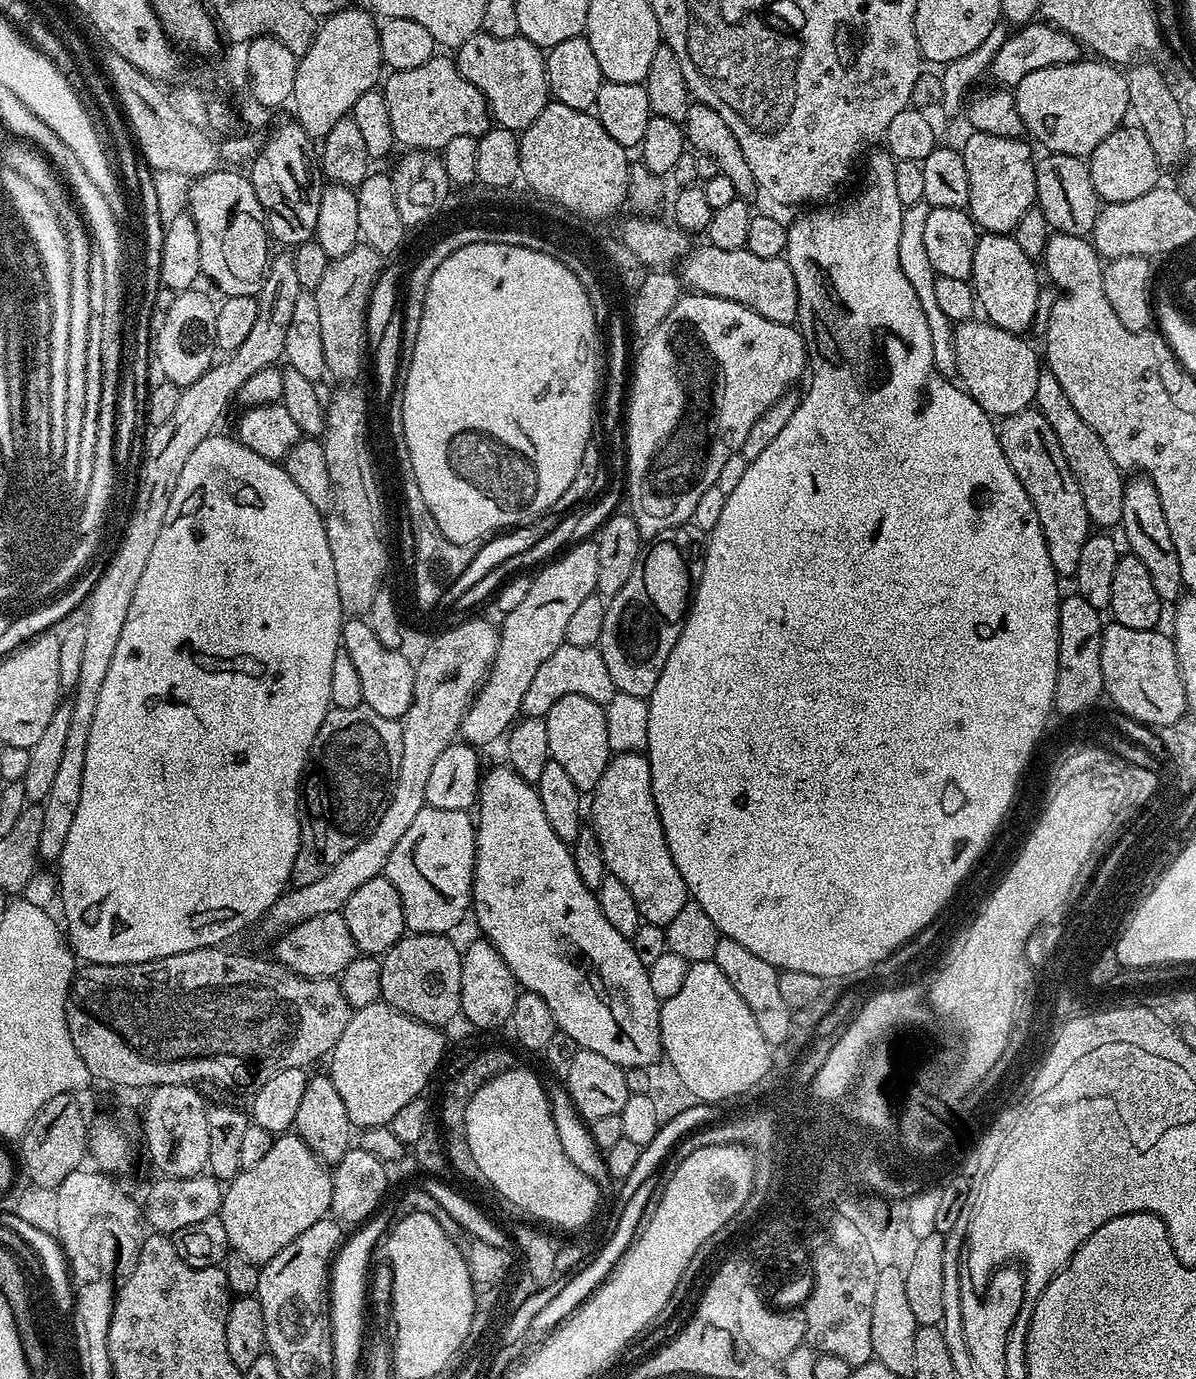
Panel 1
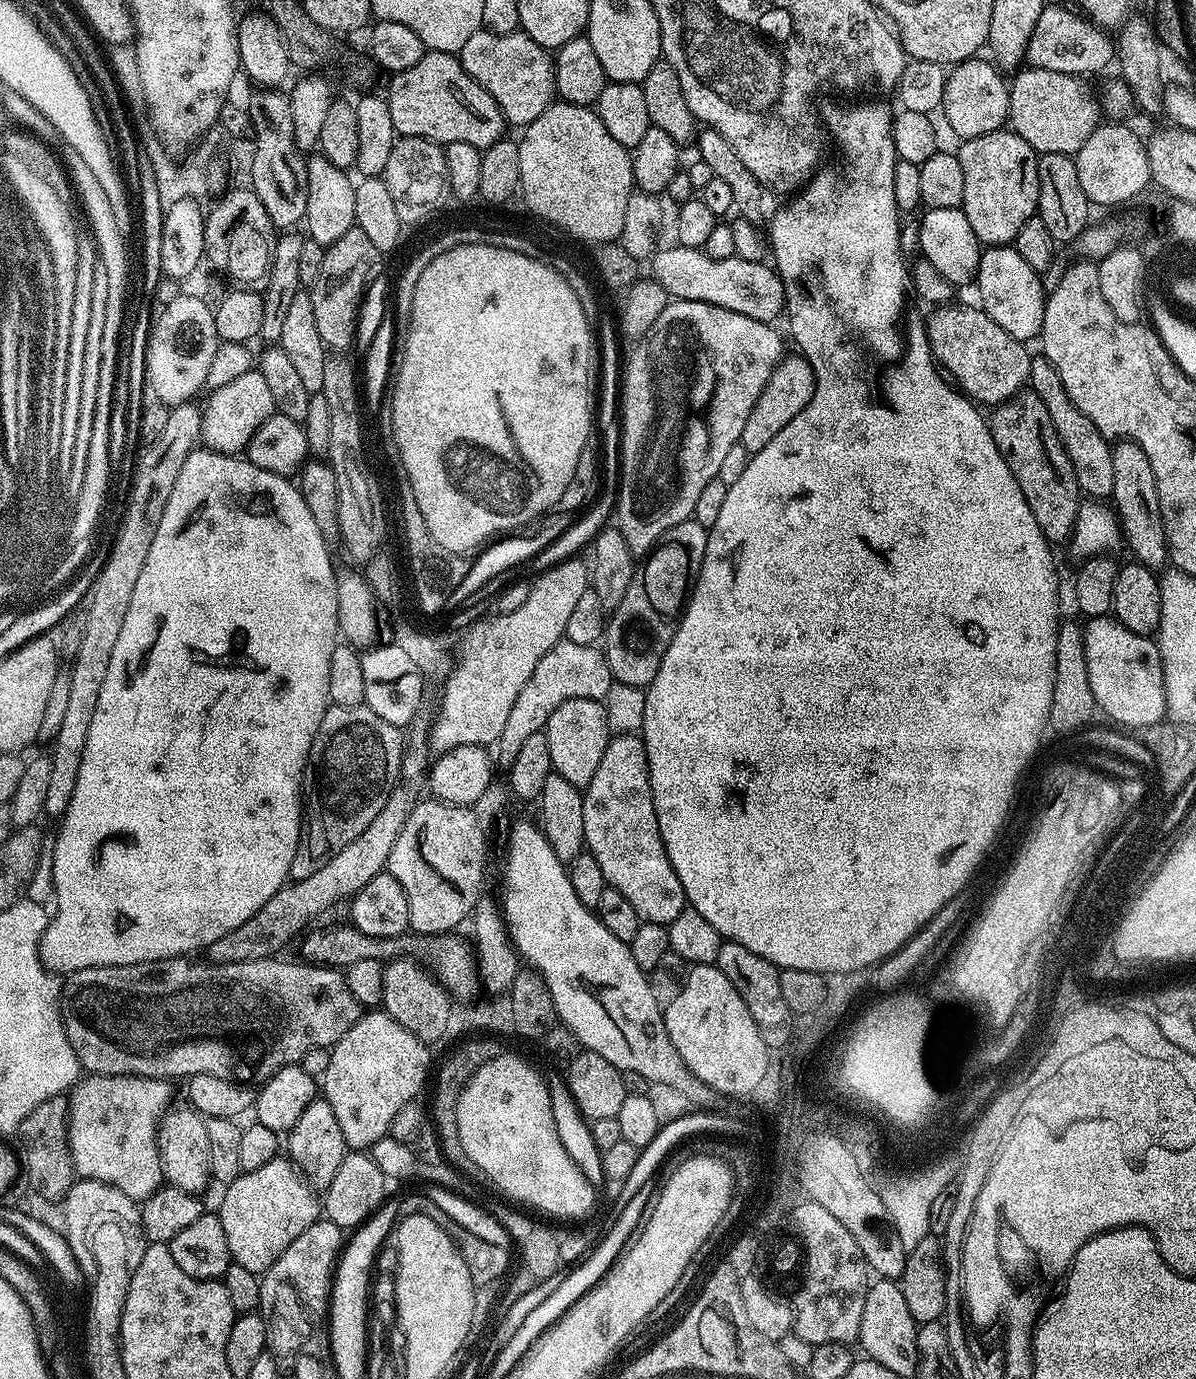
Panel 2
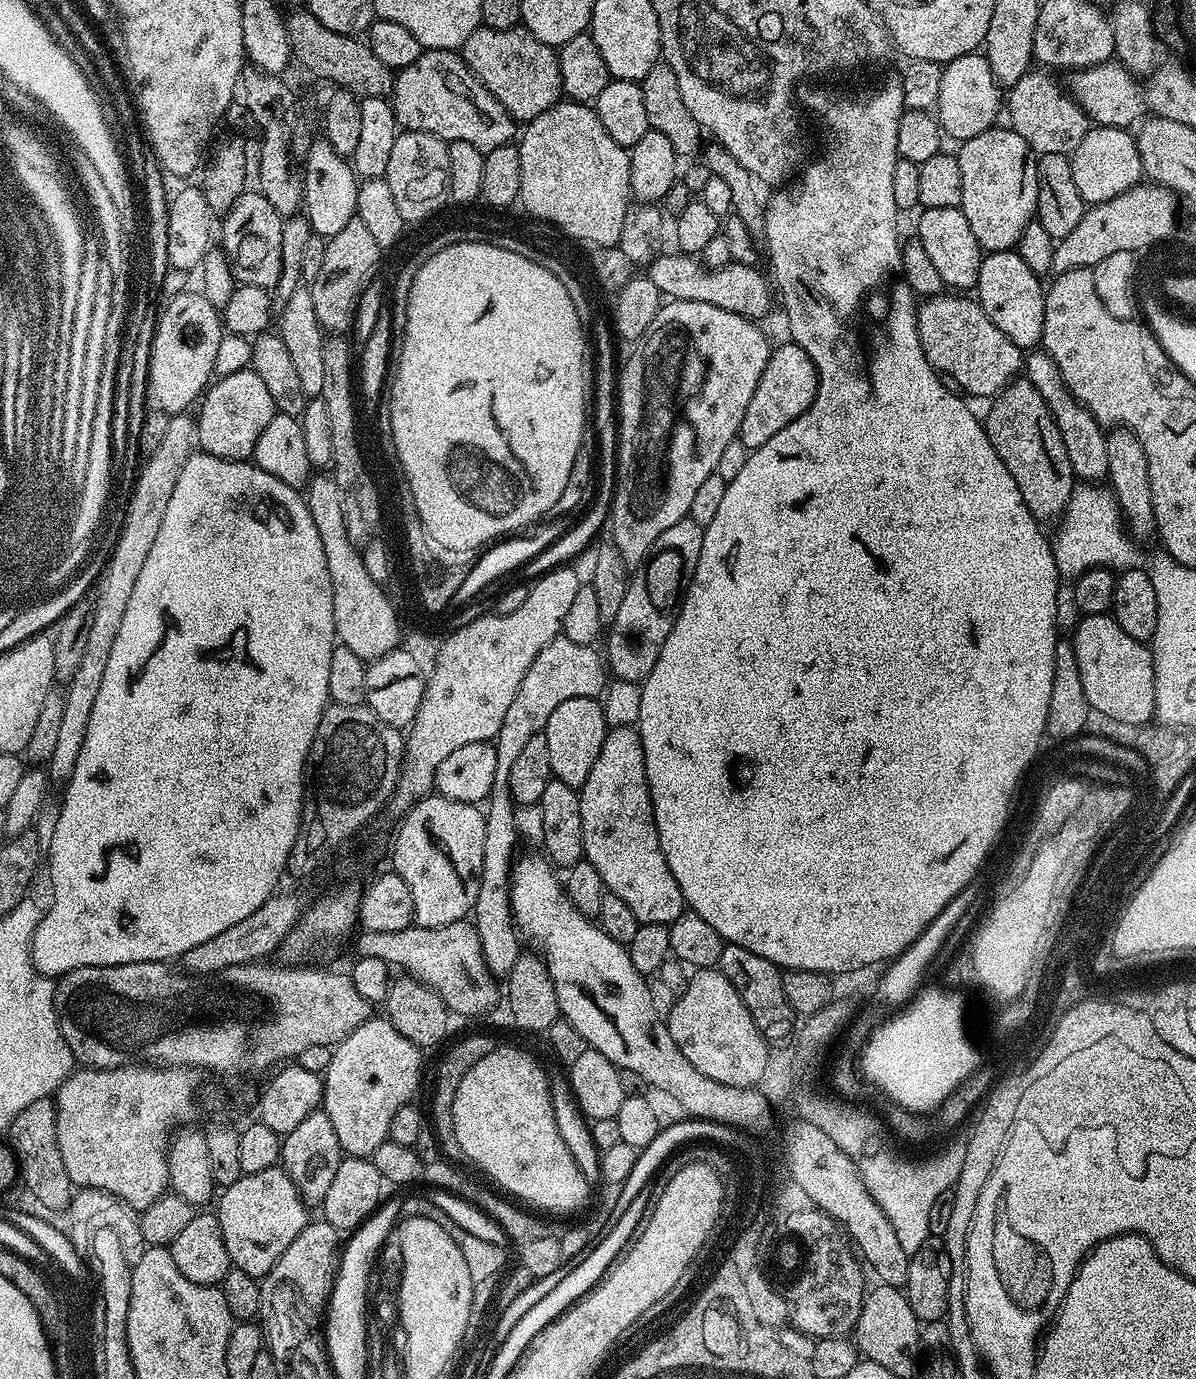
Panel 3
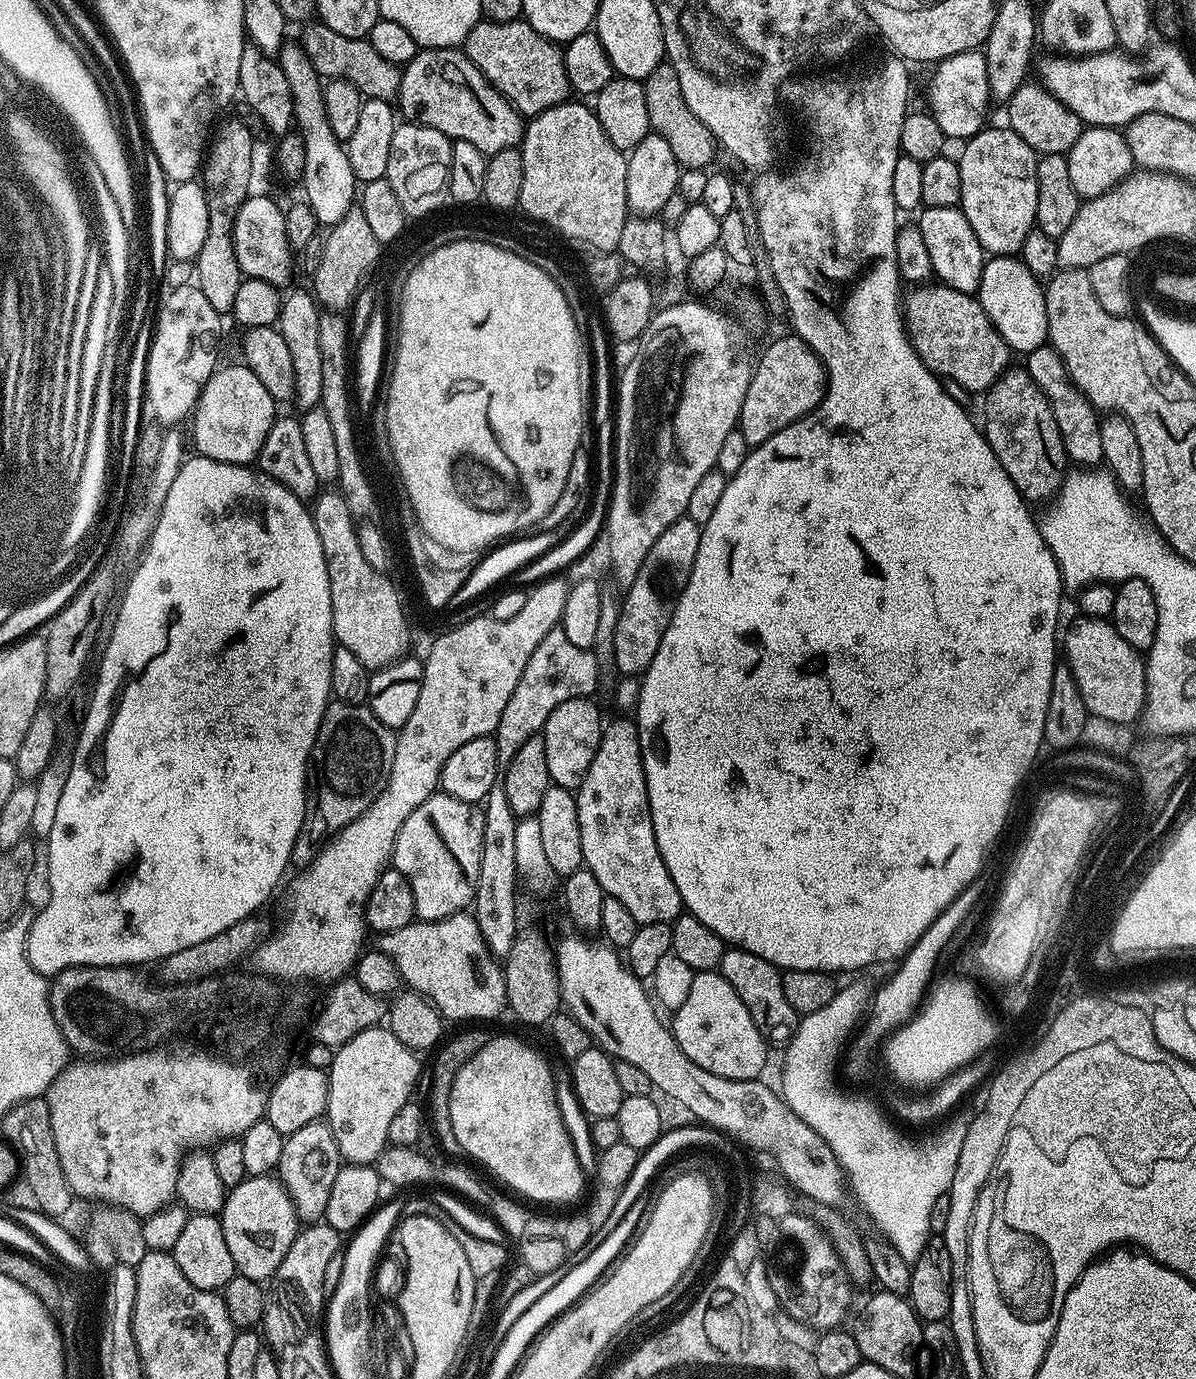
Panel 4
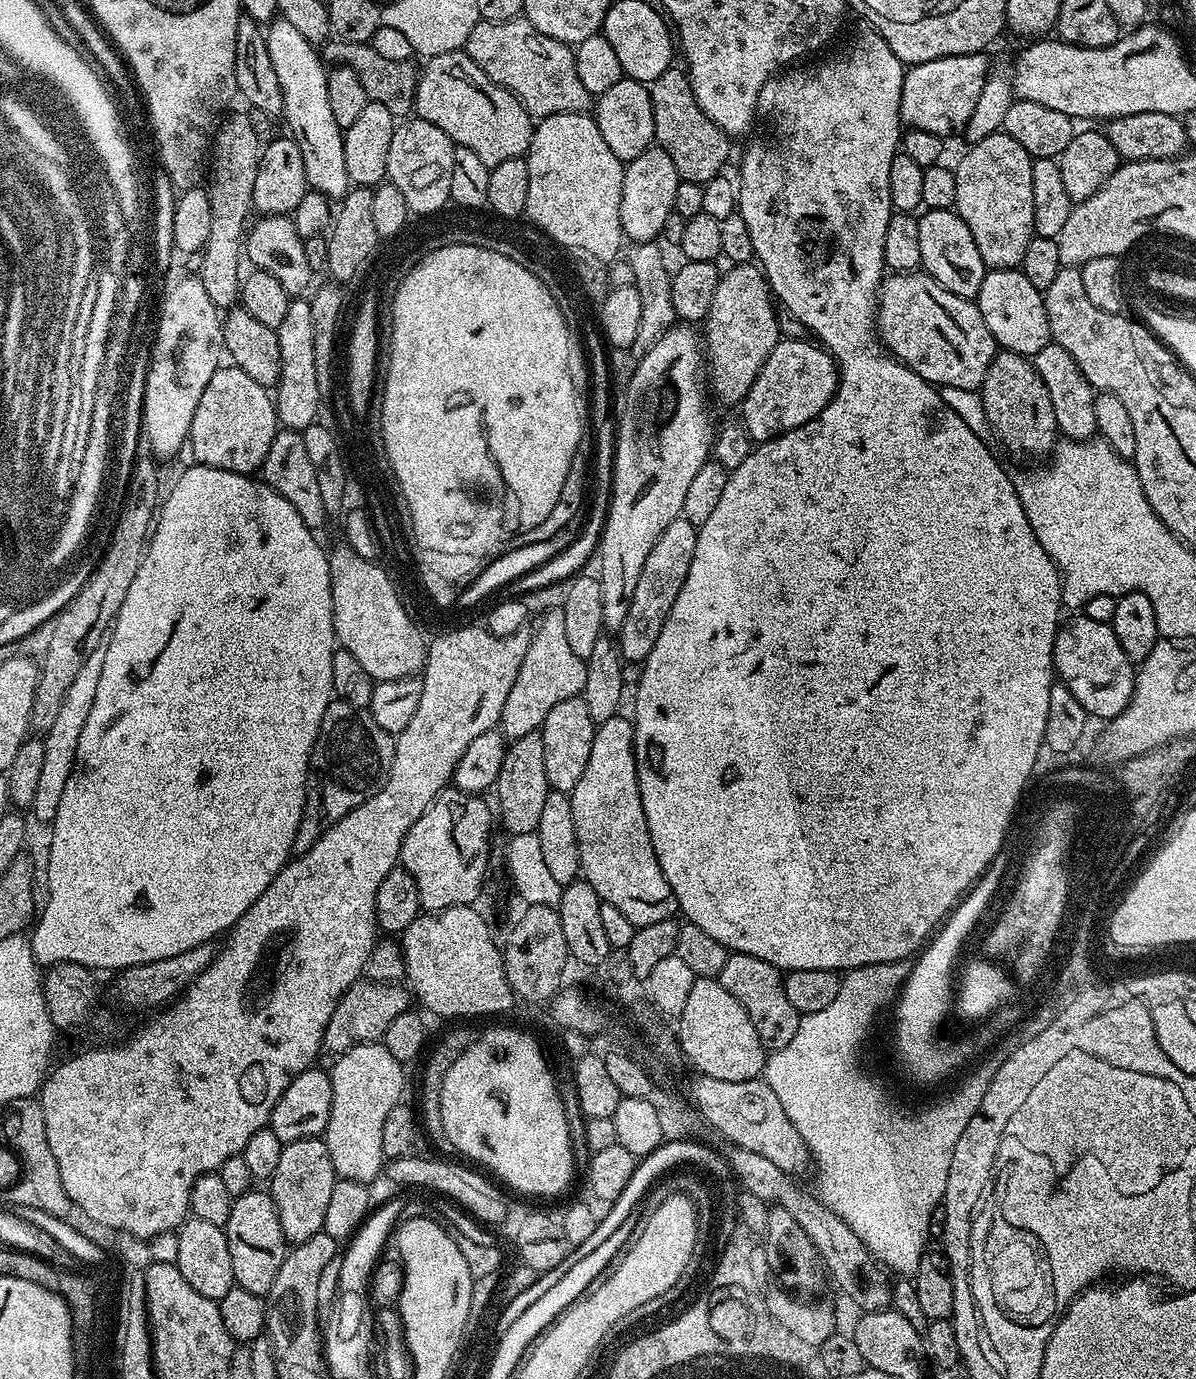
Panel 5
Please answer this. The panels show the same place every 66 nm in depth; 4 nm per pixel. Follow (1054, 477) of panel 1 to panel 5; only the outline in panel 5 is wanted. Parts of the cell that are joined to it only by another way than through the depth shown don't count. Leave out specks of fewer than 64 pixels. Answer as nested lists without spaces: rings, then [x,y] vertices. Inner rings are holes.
[[[997,351],[995,358],[990,362],[990,370],[986,370],[986,378],[980,383],[978,395],[984,404],[985,421],[1014,455],[1047,457],[1051,453],[1058,440],[1054,406],[1050,406],[1050,394],[1046,390],[1046,382],[1042,382],[1038,370],[1029,357],[1017,352]]]

